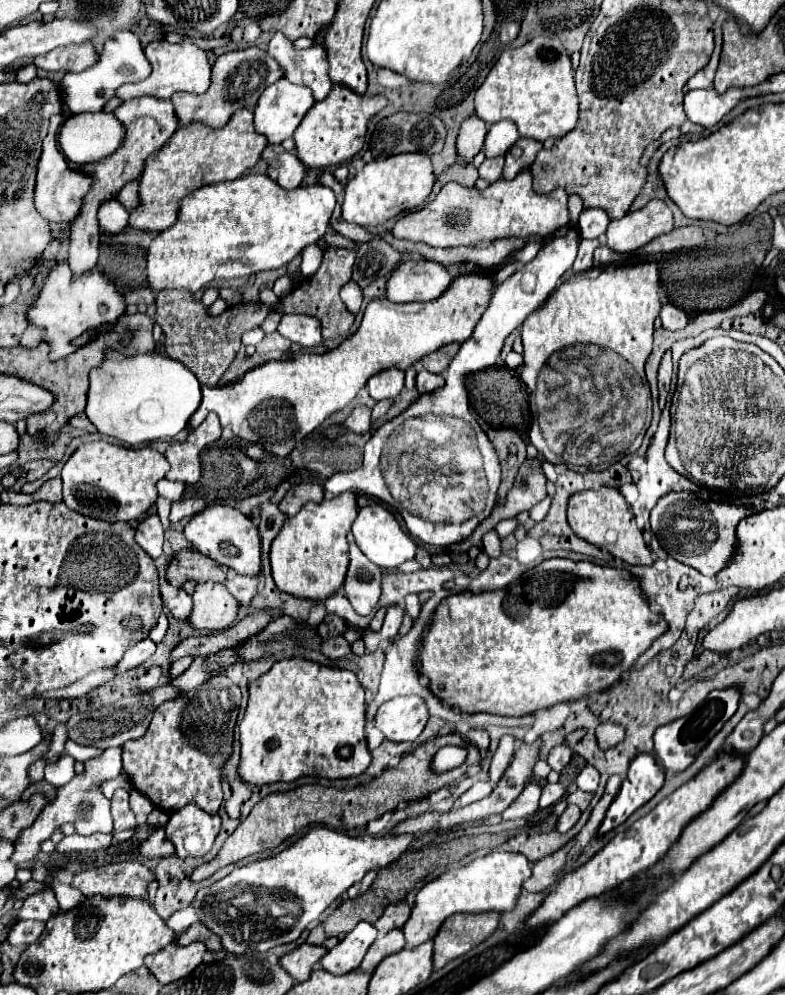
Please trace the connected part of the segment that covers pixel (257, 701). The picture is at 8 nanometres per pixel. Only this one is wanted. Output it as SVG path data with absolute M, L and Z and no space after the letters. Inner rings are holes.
M279 660L261 678L249 682L249 702L239 724L241 760L239 776L249 784L293 782L301 776L323 776L329 780L359 776L371 764L365 744L365 692L351 670L323 666L311 660Z

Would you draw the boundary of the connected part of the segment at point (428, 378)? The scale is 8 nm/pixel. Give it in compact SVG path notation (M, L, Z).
M419 370L419 374L417 374L417 390L419 390L419 394L425 394L425 392L431 392L431 390L435 390L435 388L439 388L439 386L443 386L443 376L441 374L431 374L431 372L427 372L427 370Z

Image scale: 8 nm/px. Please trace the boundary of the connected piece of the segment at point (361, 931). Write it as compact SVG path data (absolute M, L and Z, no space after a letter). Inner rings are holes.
M359 922L335 948L331 948L323 958L321 966L331 974L347 974L363 962L367 948L373 944L377 930L369 922Z

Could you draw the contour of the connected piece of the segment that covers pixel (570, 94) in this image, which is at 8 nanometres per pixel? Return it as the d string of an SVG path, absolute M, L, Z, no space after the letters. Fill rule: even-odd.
M537 36L519 48L507 48L491 72L487 74L485 82L479 86L475 94L475 114L485 120L487 124L495 124L499 120L513 120L521 136L547 140L547 138L561 138L575 126L577 122L577 94L573 84L573 68L567 50L563 48L561 40L555 36Z

